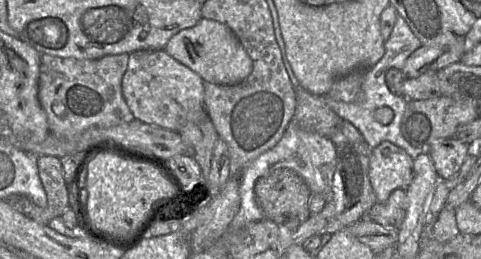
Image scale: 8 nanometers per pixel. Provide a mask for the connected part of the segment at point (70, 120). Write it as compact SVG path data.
M128 54L96 60L41 55L38 99L48 122L49 133L73 138L92 127L112 127L135 120L122 94L122 79Z

